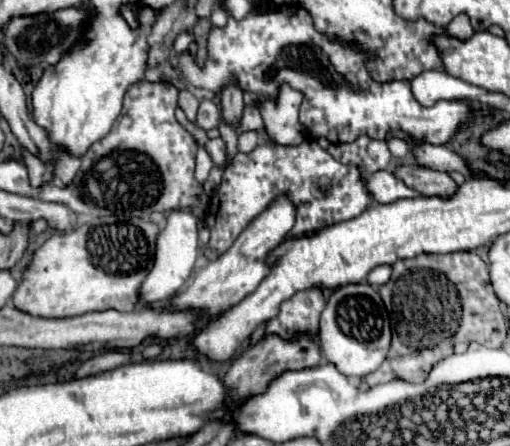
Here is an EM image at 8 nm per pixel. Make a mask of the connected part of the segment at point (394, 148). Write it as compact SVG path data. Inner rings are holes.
M387 140L387 146L389 146L391 154L393 154L397 160L407 158L409 152L411 152L411 146L409 146L407 142L403 142L403 140Z

